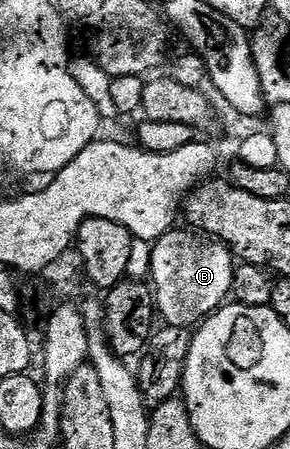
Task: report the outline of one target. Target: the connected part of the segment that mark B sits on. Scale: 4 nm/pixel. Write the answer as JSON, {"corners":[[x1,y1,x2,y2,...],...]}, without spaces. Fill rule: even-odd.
{"corners":[[175,228,153,243,150,273,156,291,156,310,171,326,193,327,214,313,231,297,236,259,230,247,193,229]]}

